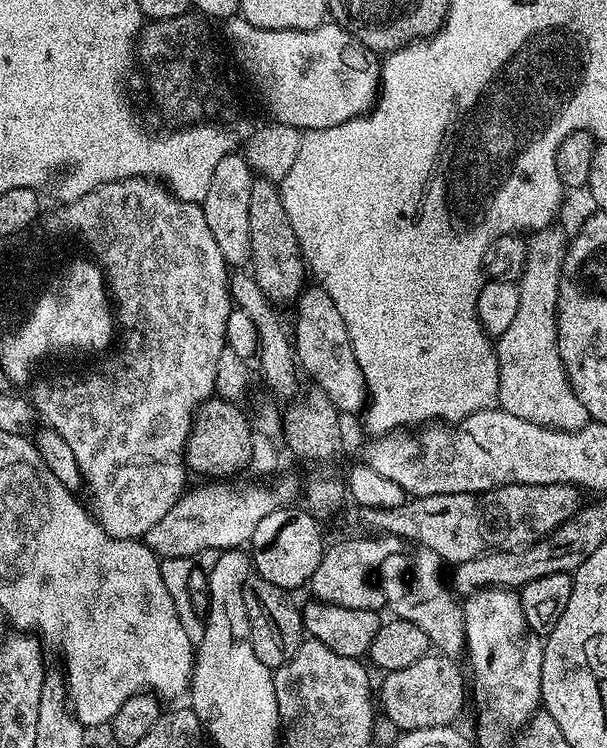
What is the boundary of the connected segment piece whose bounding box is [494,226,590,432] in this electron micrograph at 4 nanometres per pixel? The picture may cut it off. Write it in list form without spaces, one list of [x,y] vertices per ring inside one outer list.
[[[557,226],[539,228],[527,237],[528,253],[518,287],[518,310],[514,322],[495,341],[498,362],[498,404],[514,418],[526,418],[538,426],[577,432],[590,423],[586,406],[578,402],[568,381],[556,345],[556,303],[560,289],[560,270],[569,233]]]

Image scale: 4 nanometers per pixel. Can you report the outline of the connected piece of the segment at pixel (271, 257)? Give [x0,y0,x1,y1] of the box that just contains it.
[250,178,306,305]

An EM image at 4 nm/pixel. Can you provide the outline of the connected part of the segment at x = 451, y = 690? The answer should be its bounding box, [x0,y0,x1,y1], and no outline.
[378,654,466,732]

